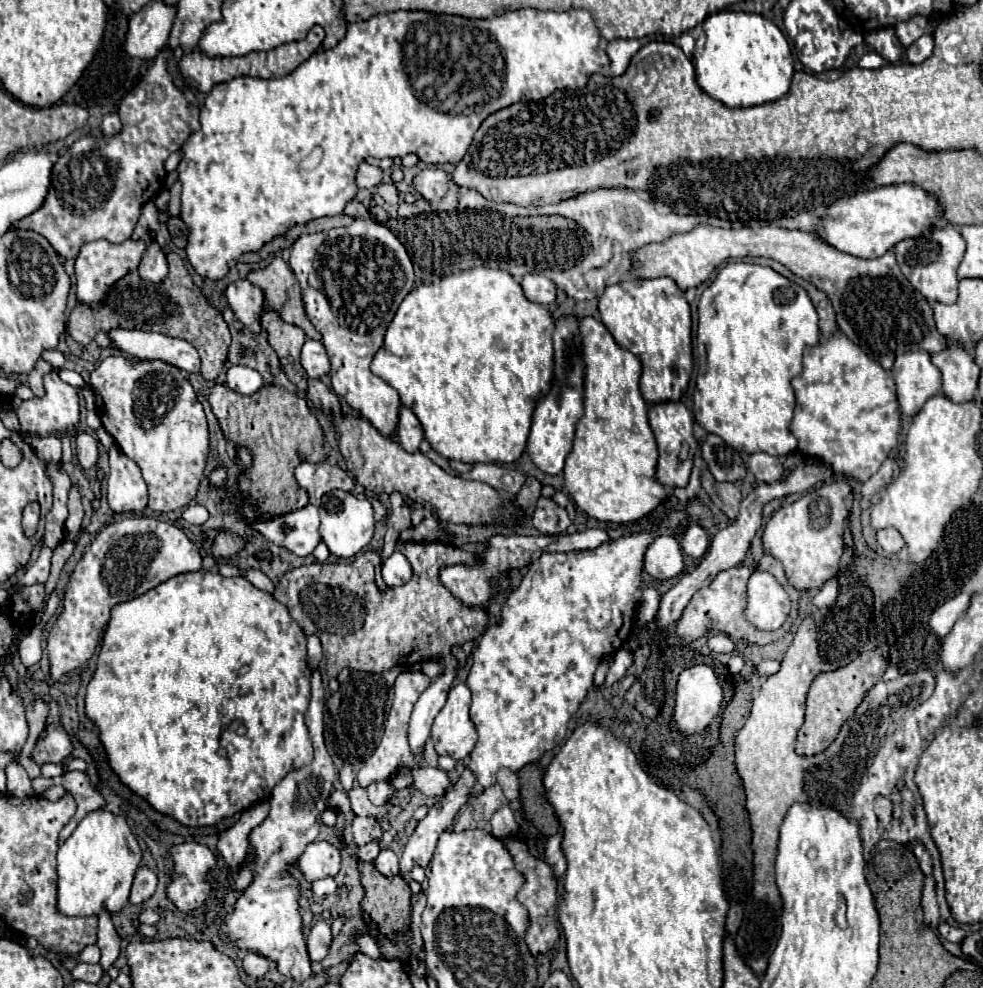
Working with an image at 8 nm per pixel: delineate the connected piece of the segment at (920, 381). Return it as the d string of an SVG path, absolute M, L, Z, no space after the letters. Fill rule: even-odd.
M925 350L905 352L897 356L891 374L897 386L901 412L909 416L913 416L915 410L919 410L919 406L931 398L931 394L937 394L941 390L941 372Z

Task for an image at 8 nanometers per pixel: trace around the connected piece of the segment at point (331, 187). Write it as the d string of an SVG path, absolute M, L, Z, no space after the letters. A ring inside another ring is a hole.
M523 8L515 12L505 12L501 16L489 18L489 20L469 20L461 16L447 16L447 14L431 14L431 12L389 12L389 14L377 14L369 20L355 22L347 26L347 34L343 40L337 42L337 46L329 50L315 52L307 62L303 62L295 72L291 72L285 78L233 78L231 82L221 82L213 86L209 92L203 108L201 108L201 130L195 132L183 146L181 146L181 162L179 162L179 180L183 182L181 190L181 220L189 228L189 244L187 244L187 258L197 274L221 280L229 272L229 266L239 260L245 252L257 252L267 242L271 242L275 236L285 234L295 224L305 224L315 218L323 216L337 216L341 214L343 206L355 198L357 184L355 176L369 156L379 158L403 158L405 154L417 154L421 162L425 164L459 164L465 156L473 134L481 126L481 122L499 112L501 108L507 108L515 102L539 102L551 96L557 90L575 90L587 86L587 80L591 74L603 72L611 66L611 60L607 52L601 46L601 34L595 26L595 20L587 10L565 10L565 12L553 12L553 10L535 10L535 8Z

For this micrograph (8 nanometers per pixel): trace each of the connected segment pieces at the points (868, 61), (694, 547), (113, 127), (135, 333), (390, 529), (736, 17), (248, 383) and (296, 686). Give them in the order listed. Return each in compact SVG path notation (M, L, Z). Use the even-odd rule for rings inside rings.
M867 52L867 54L863 54L861 56L861 60L859 60L859 66L861 68L867 68L867 70L879 70L879 68L883 68L883 66L887 66L889 62L881 56L881 54L877 54L877 52Z
M699 524L687 526L683 536L681 536L681 548L683 548L683 552L687 556L701 558L707 552L707 548L709 548L709 536L707 536L707 532Z
M107 114L103 118L103 124L101 124L101 130L105 136L115 136L121 132L121 122L119 122L119 116L117 114Z
M111 330L109 336L113 346L137 360L161 360L189 374L197 374L201 370L201 358L195 346L187 340L143 330Z
M393 492L389 496L389 502L391 502L391 514L389 514L389 522L387 522L387 534L385 534L385 546L381 550L381 560L387 560L395 552L399 534L403 530L413 528L411 516L409 516L409 506L405 504L405 500L397 492Z
M719 12L709 16L703 22L703 34L695 42L693 64L701 90L727 108L749 108L779 100L789 92L793 78L793 56L783 32L771 20L749 12Z
M237 364L227 370L227 386L239 394L253 394L263 386L263 378L257 370Z
M207 570L177 574L147 594L123 602L111 610L111 620L103 636L103 644L97 658L97 670L93 680L87 686L85 710L87 716L97 724L99 738L107 750L109 764L115 774L121 778L125 786L129 786L135 794L145 798L157 812L173 816L177 822L185 826L211 826L221 818L229 818L245 808L251 802L267 800L277 782L285 778L287 772L295 770L295 766L305 766L311 762L311 738L303 716L311 698L311 672L307 670L307 638L301 626L291 618L289 610L275 600L273 594L255 588L245 578L225 578L221 574L211 574Z

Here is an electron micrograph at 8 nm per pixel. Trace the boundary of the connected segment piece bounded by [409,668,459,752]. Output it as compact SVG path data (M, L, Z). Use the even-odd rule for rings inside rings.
M459 668L439 674L435 678L435 682L431 682L431 686L419 696L419 700L413 708L411 722L409 722L409 744L415 752L423 752L423 746L431 734L433 718L445 706L449 688L451 688L453 680L457 678L457 674L459 674Z

